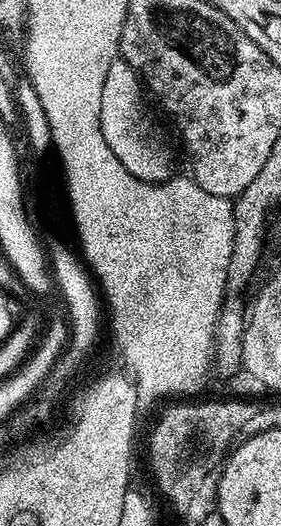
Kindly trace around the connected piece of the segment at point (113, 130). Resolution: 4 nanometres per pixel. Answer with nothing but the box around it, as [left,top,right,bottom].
[100,57,172,182]

